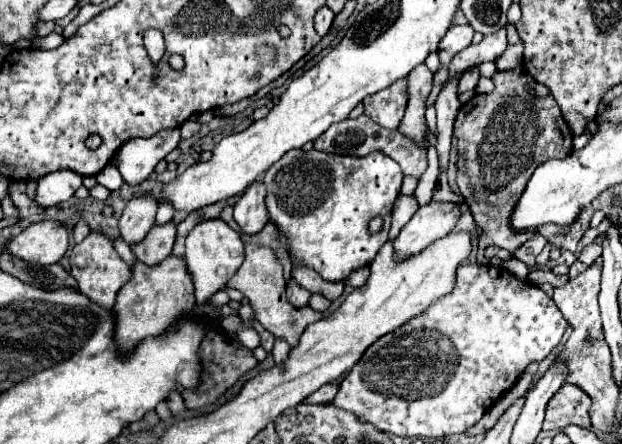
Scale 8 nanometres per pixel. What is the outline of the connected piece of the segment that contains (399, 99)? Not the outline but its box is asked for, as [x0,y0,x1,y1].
[363,78,407,128]

